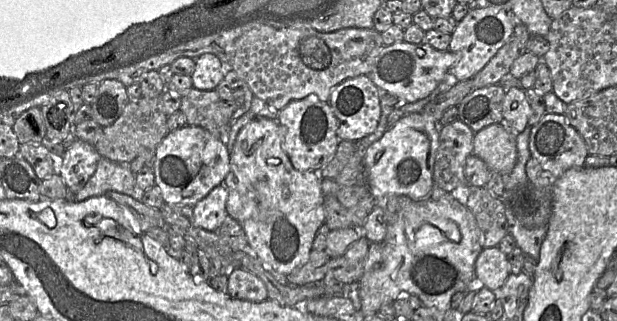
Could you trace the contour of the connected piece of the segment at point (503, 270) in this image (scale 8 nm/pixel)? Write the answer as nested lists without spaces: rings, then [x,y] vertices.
[[[489,247],[481,251],[475,263],[475,284],[497,293],[510,275],[507,255],[499,247]]]

